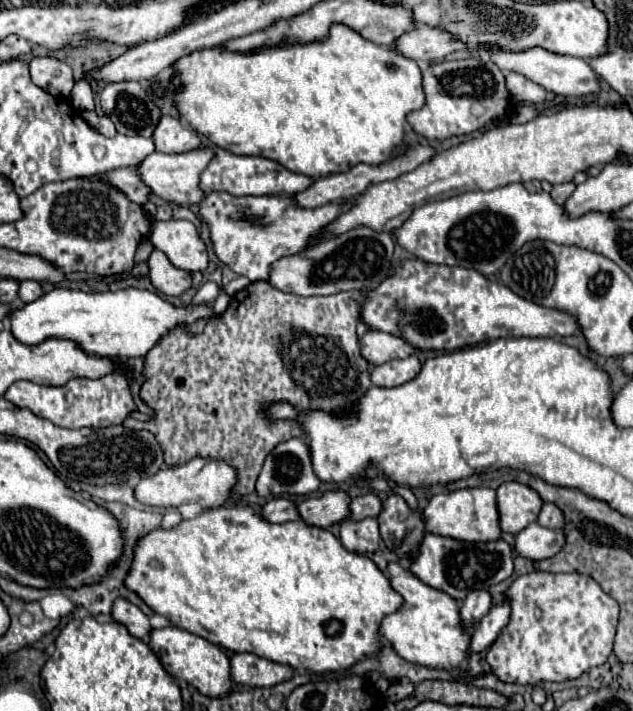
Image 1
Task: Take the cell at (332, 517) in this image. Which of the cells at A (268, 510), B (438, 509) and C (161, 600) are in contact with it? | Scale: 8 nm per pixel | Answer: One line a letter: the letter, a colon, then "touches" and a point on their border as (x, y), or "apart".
A: touches (297, 510)
B: apart
C: touches (312, 525)

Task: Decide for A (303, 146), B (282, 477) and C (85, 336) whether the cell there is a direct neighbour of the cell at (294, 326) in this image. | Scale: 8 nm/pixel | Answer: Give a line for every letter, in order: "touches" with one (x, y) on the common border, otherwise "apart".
A: apart
B: touches (268, 454)
C: touches (162, 335)

